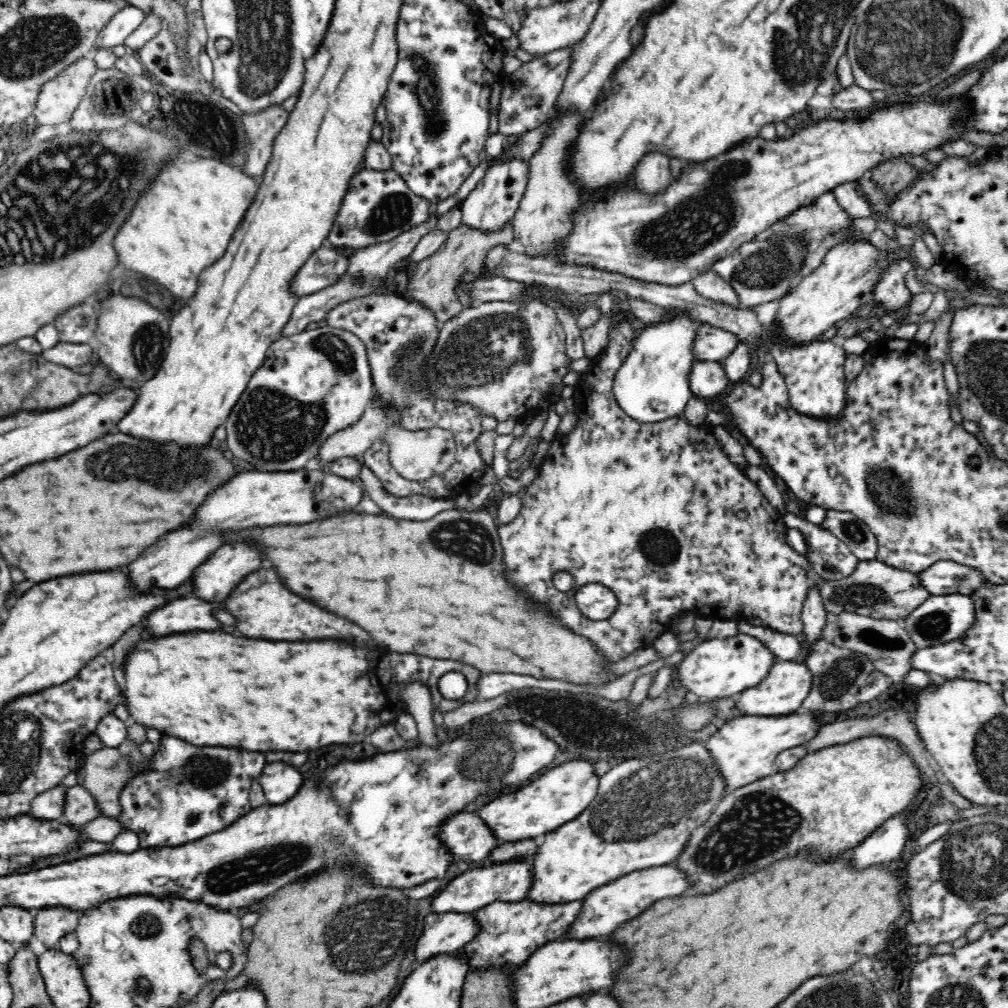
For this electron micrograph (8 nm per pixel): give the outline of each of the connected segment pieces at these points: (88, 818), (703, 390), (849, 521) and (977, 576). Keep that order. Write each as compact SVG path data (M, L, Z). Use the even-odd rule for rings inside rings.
M82 784L68 788L64 815L62 819L76 826L86 826L103 816L103 810L98 807L94 795Z
M697 361L690 374L691 391L699 397L718 396L728 388L730 382L722 363Z
M828 510L824 520L817 526L829 530L838 540L844 541L850 552L861 561L875 559L877 546L874 535L867 524L851 512Z
M938 560L920 572L922 585L931 595L942 596L947 593L962 593L972 596L988 581L982 571L967 564L958 564L953 560Z

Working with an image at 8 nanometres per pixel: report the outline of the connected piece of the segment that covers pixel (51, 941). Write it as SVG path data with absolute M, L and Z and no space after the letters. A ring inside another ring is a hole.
M40 908L33 912L33 934L36 940L49 948L58 947L60 938L74 932L80 920L80 914L68 908Z

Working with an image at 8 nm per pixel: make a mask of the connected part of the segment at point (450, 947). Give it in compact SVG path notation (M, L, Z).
M432 910L424 922L416 948L417 963L462 950L479 932L475 912Z

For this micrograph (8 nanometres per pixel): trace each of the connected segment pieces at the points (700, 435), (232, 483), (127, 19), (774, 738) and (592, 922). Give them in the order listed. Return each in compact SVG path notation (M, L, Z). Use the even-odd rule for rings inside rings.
M588 363L587 368L580 373L578 382L573 386L573 416L577 417L571 431L558 432L552 440L552 448L548 449L543 460L539 464L538 477L532 480L520 498L522 501L519 514L511 522L497 526L499 537L502 538L502 548L506 554L506 566L508 566L508 578L524 586L532 596L546 602L560 620L572 628L574 632L582 632L584 636L592 638L598 645L598 650L608 654L607 658L619 661L639 648L649 648L662 633L668 630L671 620L681 612L691 613L696 617L706 620L726 619L738 621L758 617L764 620L768 627L775 631L791 634L802 639L804 633L804 621L801 612L806 593L810 585L821 584L821 578L813 569L809 559L802 558L789 544L786 538L786 523L783 516L776 510L770 501L762 493L762 489L754 480L750 480L746 471L738 467L728 458L722 449L722 443L714 435L714 425L704 422L692 424L686 415L680 414L665 418L664 420L643 423L630 418L619 405L613 391L613 380L610 380L610 372L606 368L598 368L598 364ZM558 570L568 570L575 576L575 588L568 592L560 592L550 586L552 576ZM585 584L603 584L609 588L618 599L616 610L606 620L590 620L578 610L575 601L575 590Z
M312 466L294 472L243 471L210 492L210 496L206 496L194 510L192 520L182 528L168 532L162 540L156 540L156 544L146 548L146 552L128 566L130 576L142 592L148 588L174 590L226 542L226 536L280 524L308 524L350 513L362 502L364 494L359 481L328 474Z
M126 6L119 10L101 30L97 38L97 46L112 48L123 45L126 37L132 34L146 18L146 13L136 6Z
M801 710L786 716L744 715L722 726L706 744L718 764L718 770L722 771L722 778L726 779L726 792L770 776L775 770L778 754L814 740L831 718L824 712Z
M658 866L625 874L604 886L595 888L586 898L580 910L578 920L572 924L570 932L565 938L604 938L604 934L612 934L614 930L622 928L626 922L634 920L638 914L648 910L656 900L666 896L678 896L690 888L690 878L678 866Z

